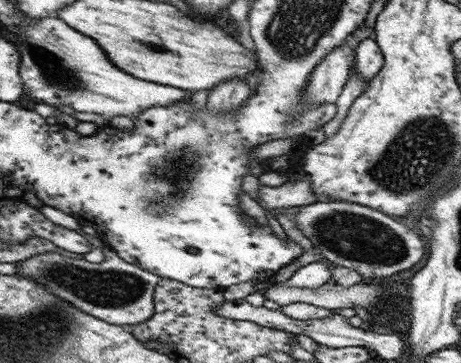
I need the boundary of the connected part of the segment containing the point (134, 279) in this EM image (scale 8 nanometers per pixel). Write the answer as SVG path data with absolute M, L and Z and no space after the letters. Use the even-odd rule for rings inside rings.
M109 246L103 247L103 253L104 259L100 263L90 263L85 258L73 259L58 253L42 252L15 262L19 268L16 274L34 280L52 295L110 325L122 327L145 323L154 309L152 292L160 277L121 260Z

